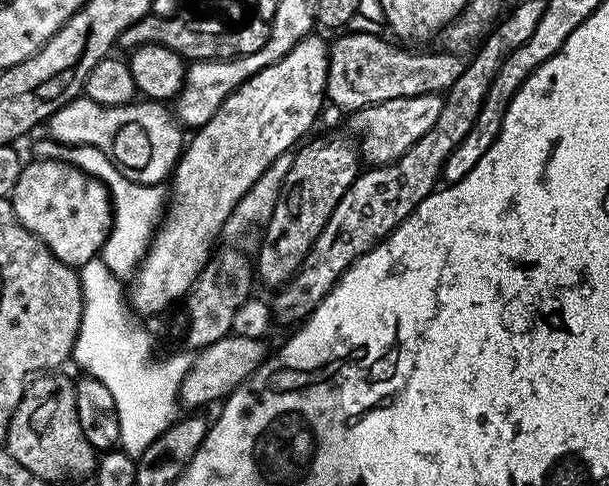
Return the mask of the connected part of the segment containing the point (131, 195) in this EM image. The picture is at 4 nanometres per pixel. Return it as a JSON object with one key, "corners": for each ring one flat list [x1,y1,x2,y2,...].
{"corners":[[42,136,32,144,31,150,36,159,54,158,60,162,67,162,70,166,76,166,78,170,88,174,90,178,96,178,107,188,111,195,111,231,105,240,101,251,103,262,120,280,134,275,138,265,147,253,147,247,151,245,151,239,155,237,156,229,165,213,165,190,162,185,142,186,117,172,117,168,101,152,101,148,92,146,60,146,49,136]]}

